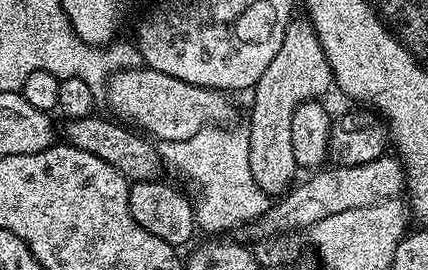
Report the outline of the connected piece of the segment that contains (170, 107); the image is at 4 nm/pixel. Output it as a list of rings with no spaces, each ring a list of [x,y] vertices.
[[[148,67],[124,69],[121,73],[114,73],[109,79],[108,93],[114,118],[136,127],[142,134],[158,142],[186,141],[201,129],[221,127],[232,122],[229,120],[233,117],[233,101],[228,92],[183,83],[183,79],[163,75],[163,71]]]

